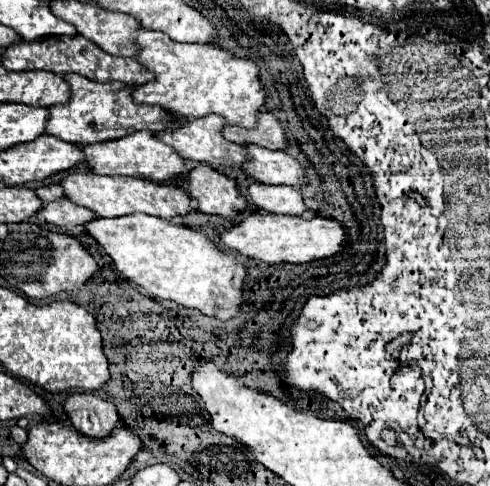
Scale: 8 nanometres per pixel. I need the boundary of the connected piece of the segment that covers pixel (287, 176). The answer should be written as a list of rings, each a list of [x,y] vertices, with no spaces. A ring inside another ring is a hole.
[[[246,146],[250,160],[244,162],[242,170],[264,182],[264,184],[286,184],[286,186],[306,186],[308,176],[306,170],[288,156],[286,152],[278,150],[266,150],[260,146]]]

